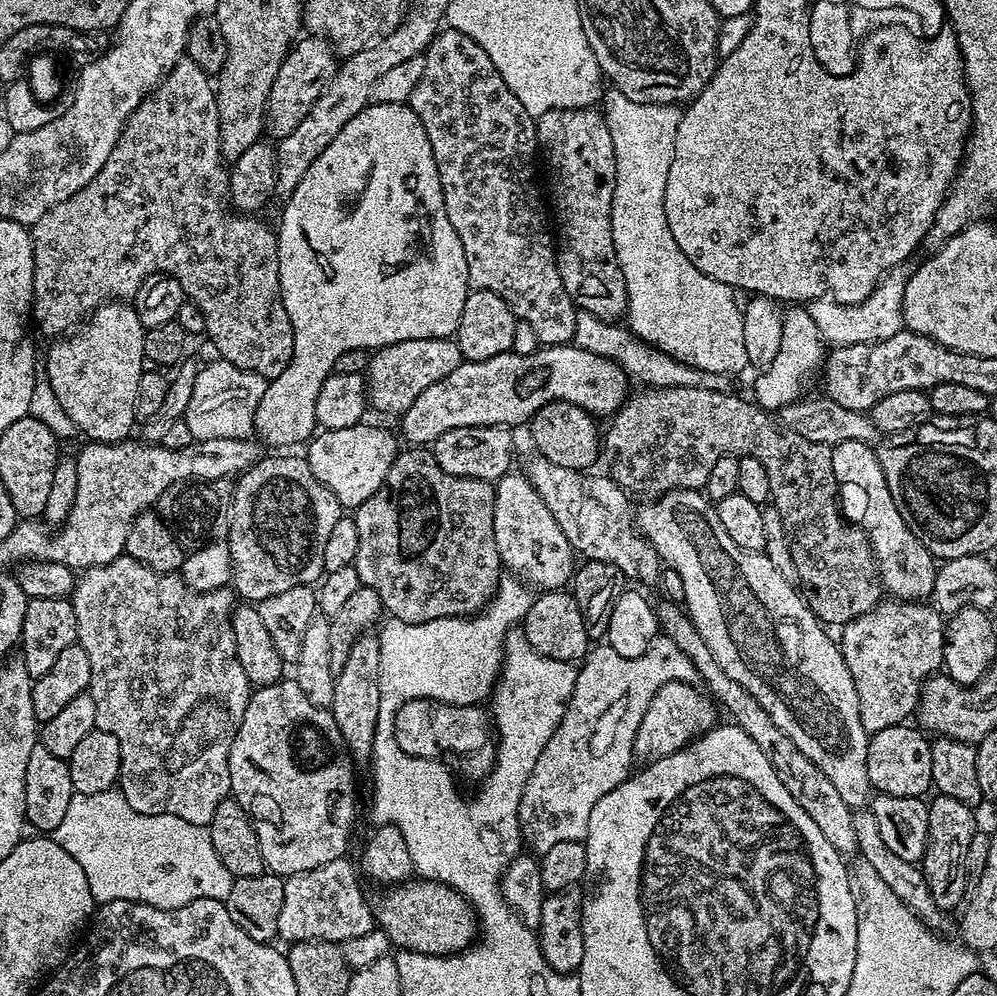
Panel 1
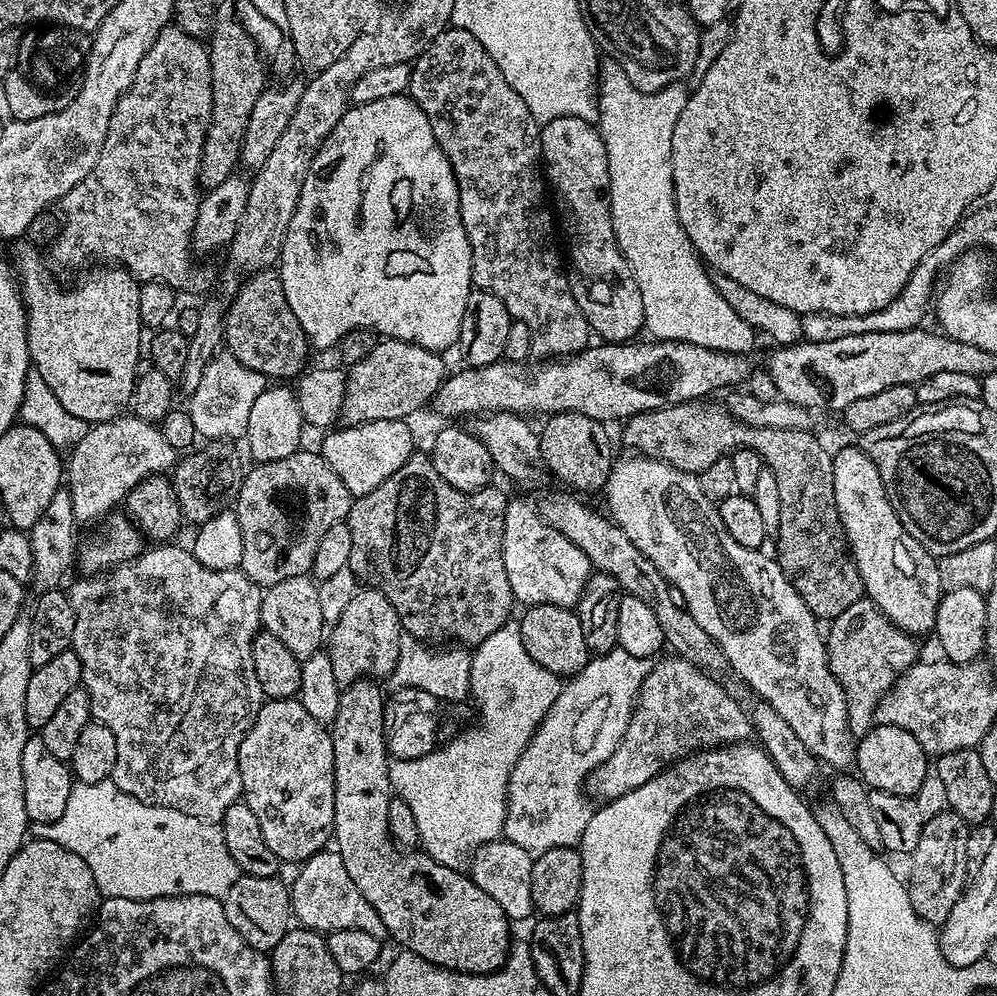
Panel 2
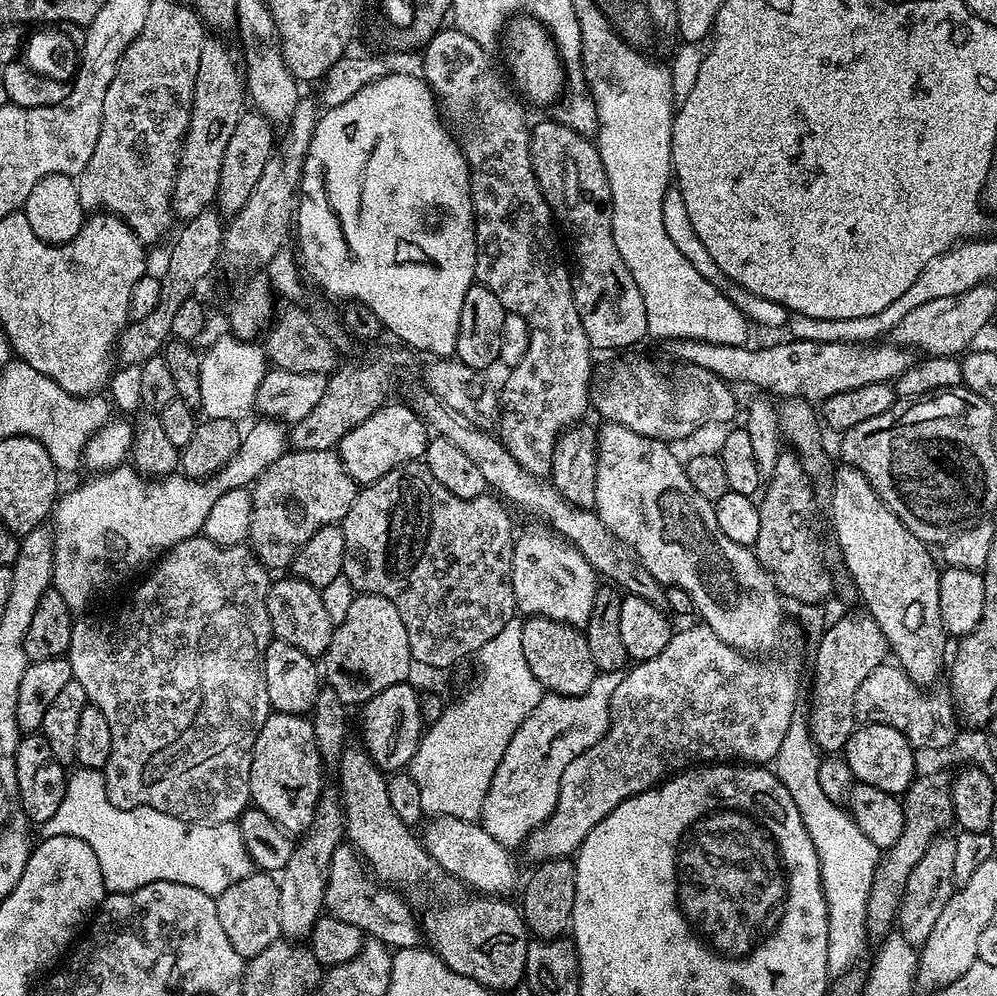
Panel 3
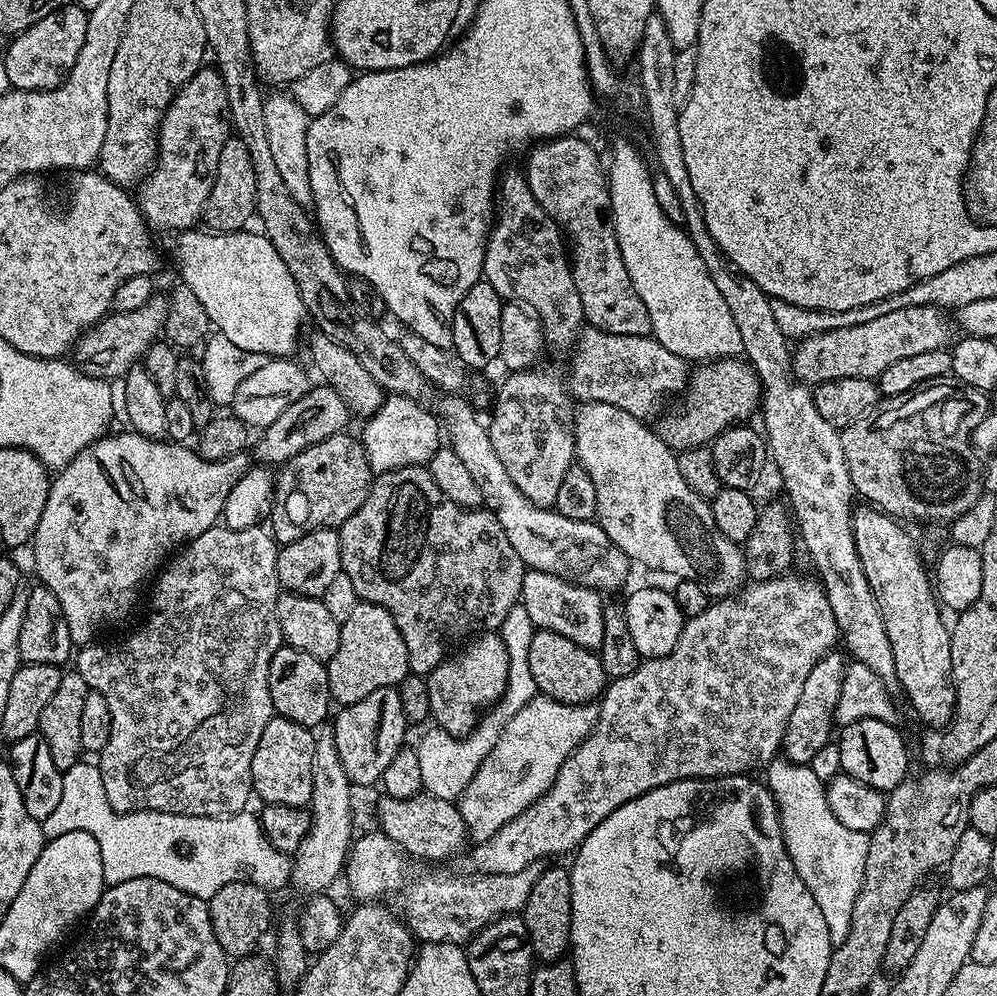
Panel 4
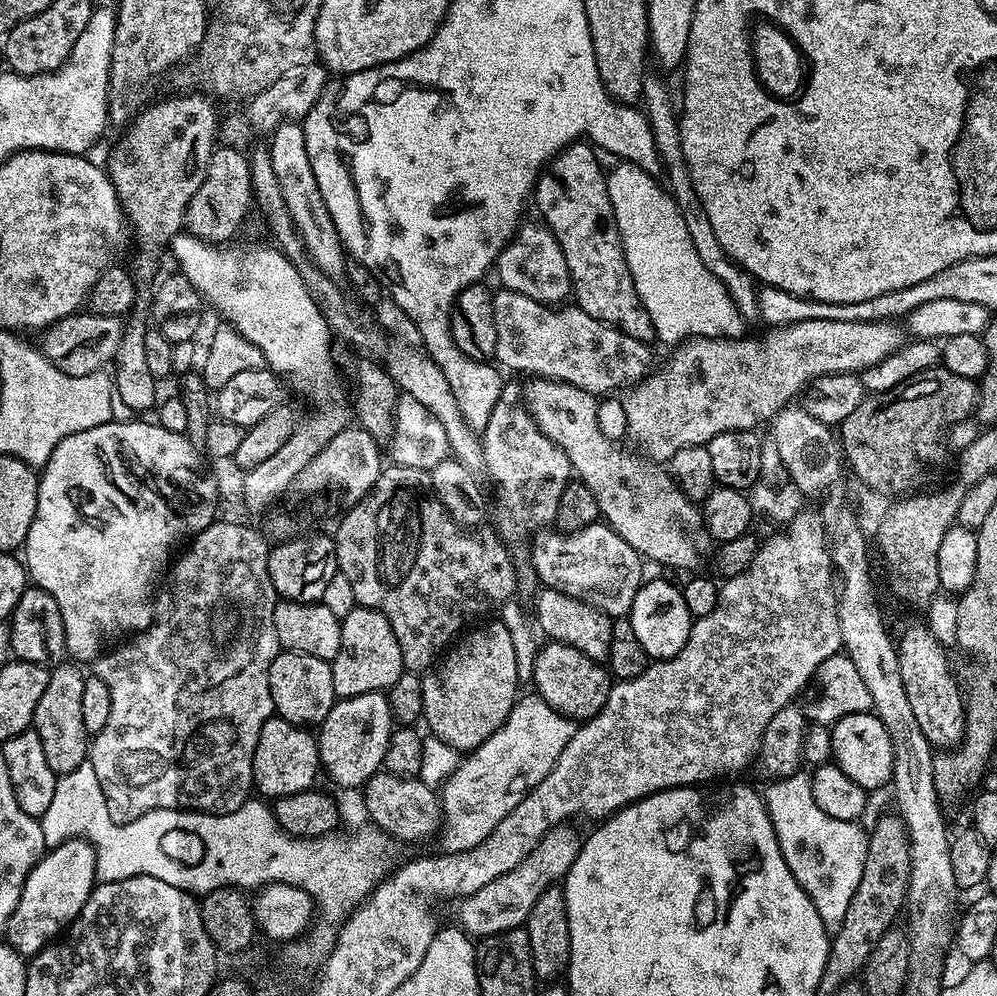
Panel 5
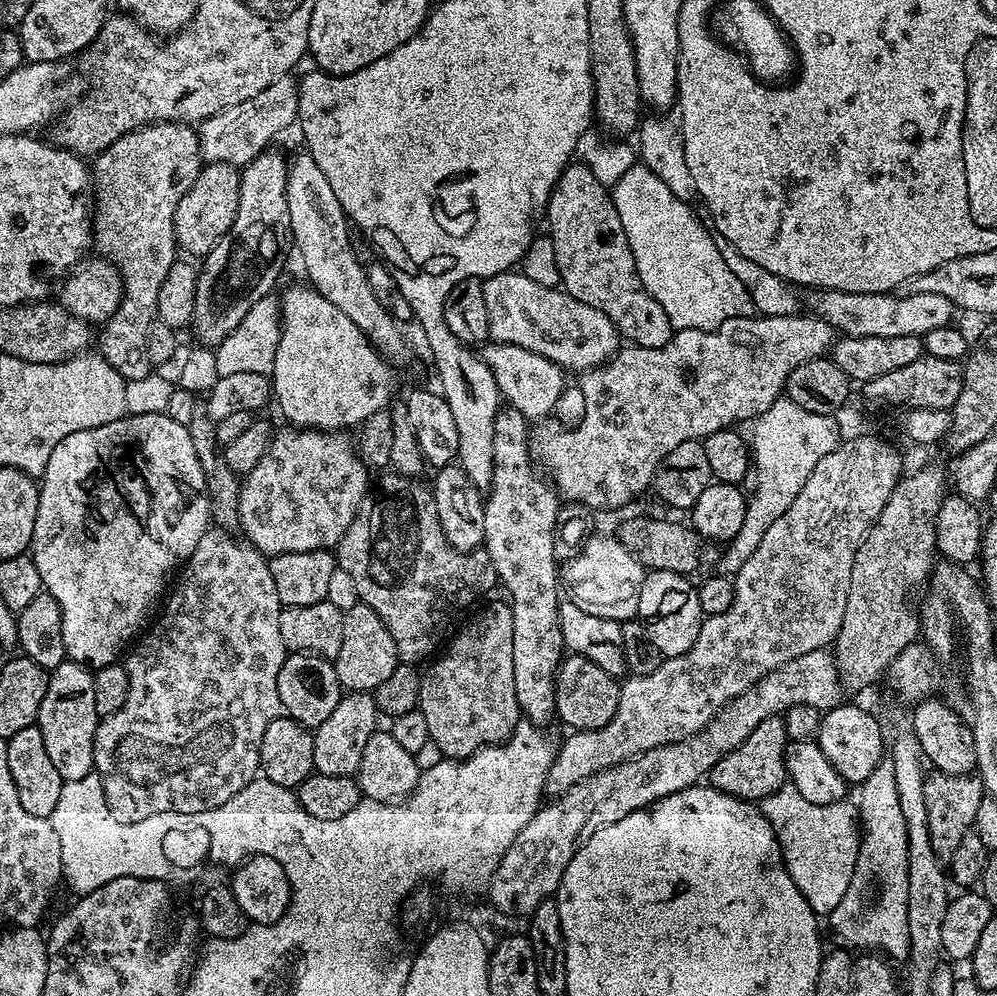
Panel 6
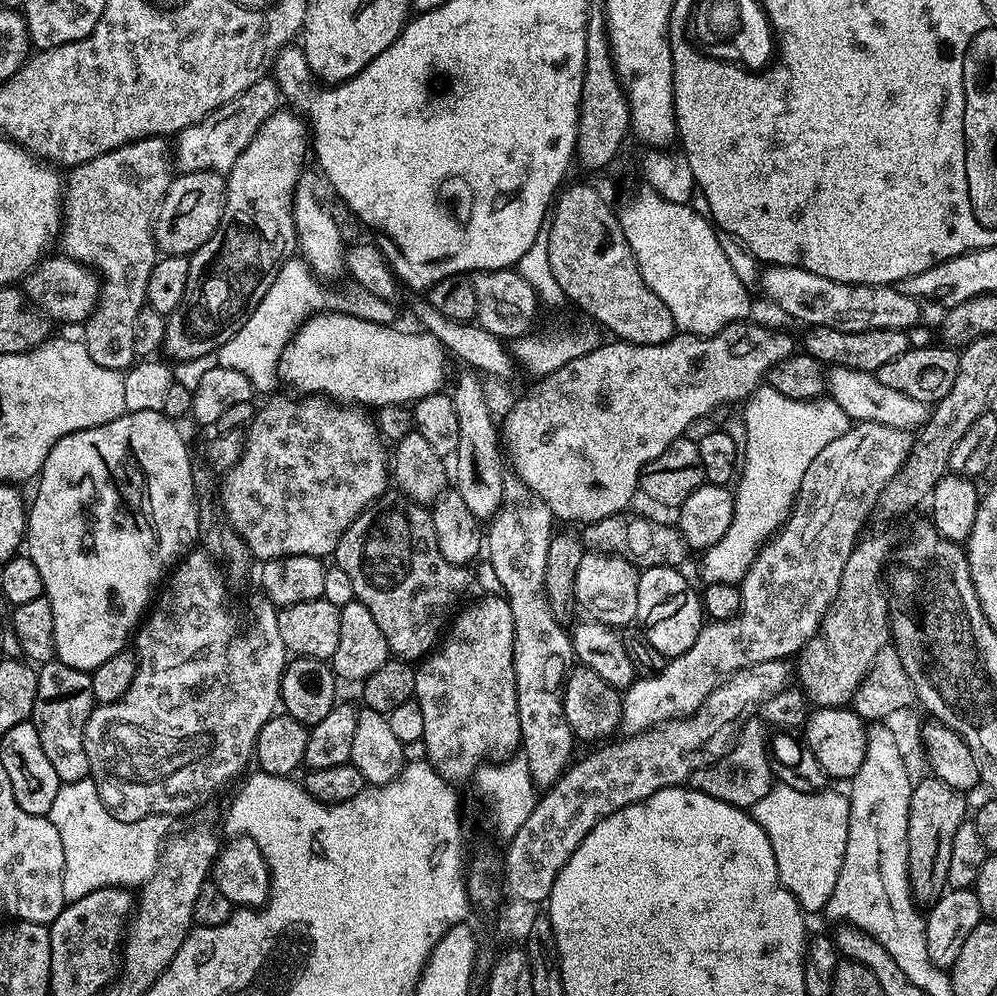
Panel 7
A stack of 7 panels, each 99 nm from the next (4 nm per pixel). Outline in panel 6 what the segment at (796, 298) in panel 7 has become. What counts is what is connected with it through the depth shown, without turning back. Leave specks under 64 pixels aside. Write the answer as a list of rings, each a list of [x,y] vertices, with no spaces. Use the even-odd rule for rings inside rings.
[[[818,288],[809,291],[807,296],[807,311],[820,320],[825,320],[837,333],[845,336],[873,336],[874,338],[919,336],[923,338],[938,327],[951,325],[954,320],[952,319],[954,306],[950,298],[942,298],[942,294],[914,294],[913,296],[902,296],[892,292],[854,294],[842,290]]]

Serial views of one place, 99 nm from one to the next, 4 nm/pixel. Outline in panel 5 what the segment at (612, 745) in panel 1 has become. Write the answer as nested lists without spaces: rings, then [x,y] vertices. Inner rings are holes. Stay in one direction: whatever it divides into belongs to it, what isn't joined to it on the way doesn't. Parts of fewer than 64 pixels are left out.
[[[538,694],[531,695],[521,695],[504,724],[492,736],[486,738],[484,744],[469,751],[461,759],[460,765],[453,770],[452,775],[444,781],[444,793],[441,791],[438,796],[442,813],[438,839],[440,838],[439,847],[443,851],[465,852],[486,839],[494,830],[494,826],[498,826],[498,822],[502,822],[502,818],[506,818],[506,814],[510,814],[510,810],[514,810],[514,806],[518,806],[518,802],[522,802],[522,798],[526,798],[526,794],[534,790],[534,786],[538,786],[538,782],[542,782],[546,774],[550,774],[554,762],[558,762],[558,754],[562,754],[566,742],[570,742],[576,732],[577,725],[573,721],[558,714],[558,710],[551,708]]]

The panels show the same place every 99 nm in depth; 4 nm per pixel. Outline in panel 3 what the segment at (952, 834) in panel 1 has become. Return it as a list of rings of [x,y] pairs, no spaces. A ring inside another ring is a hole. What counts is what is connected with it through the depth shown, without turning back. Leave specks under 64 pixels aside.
[[[941,834],[935,836],[926,846],[922,858],[918,858],[918,866],[910,870],[910,878],[906,878],[904,893],[900,896],[900,906],[898,909],[898,926],[902,931],[902,938],[910,947],[917,950],[923,948],[926,938],[930,938],[930,930],[934,930],[934,925],[938,923],[938,917],[941,916],[946,902],[950,902],[954,891],[954,846],[955,839],[951,835]]]

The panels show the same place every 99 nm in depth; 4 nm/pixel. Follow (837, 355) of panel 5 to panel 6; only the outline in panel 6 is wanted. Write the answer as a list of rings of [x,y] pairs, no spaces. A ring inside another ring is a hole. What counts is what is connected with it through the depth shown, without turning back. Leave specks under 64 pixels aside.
[[[800,314],[772,315],[776,316],[764,316],[761,320],[756,320],[755,315],[739,316],[736,320],[728,320],[719,328],[711,330],[682,328],[673,331],[672,340],[666,342],[666,346],[661,348],[621,347],[607,364],[600,368],[591,368],[589,372],[583,373],[579,377],[580,392],[584,395],[584,417],[581,418],[580,425],[577,428],[564,432],[564,428],[560,424],[540,422],[531,429],[528,438],[528,449],[532,452],[533,461],[547,473],[557,493],[565,501],[576,501],[593,510],[620,508],[623,504],[630,503],[635,496],[640,496],[644,491],[649,491],[652,488],[652,479],[656,477],[658,466],[662,462],[662,458],[666,458],[666,454],[670,454],[670,450],[682,446],[682,442],[703,441],[705,436],[714,434],[718,430],[736,426],[739,420],[755,421],[757,416],[762,415],[766,410],[770,410],[770,406],[774,406],[774,402],[781,399],[784,392],[784,383],[790,378],[790,370],[794,370],[794,366],[802,366],[802,362],[807,360],[819,360],[831,349],[834,343],[834,329],[825,320],[820,320],[811,314],[803,314],[804,316],[796,316]]]

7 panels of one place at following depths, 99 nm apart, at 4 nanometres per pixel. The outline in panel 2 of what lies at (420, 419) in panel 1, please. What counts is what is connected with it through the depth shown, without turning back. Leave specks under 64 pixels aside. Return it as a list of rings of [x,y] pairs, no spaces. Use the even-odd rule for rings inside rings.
[[[653,339],[650,344],[629,342],[626,344],[597,343],[589,346],[576,356],[560,358],[555,362],[544,362],[541,368],[532,370],[520,362],[497,362],[487,364],[484,368],[465,367],[464,372],[456,372],[447,377],[434,397],[434,405],[444,416],[468,416],[490,412],[510,412],[513,414],[529,414],[528,412],[544,412],[553,414],[560,412],[577,412],[601,422],[608,420],[627,421],[630,416],[640,412],[655,412],[658,408],[666,408],[669,404],[682,404],[693,398],[704,398],[707,392],[715,388],[728,388],[731,384],[740,384],[748,376],[748,359],[744,354],[719,352],[693,344],[683,344],[672,340]]]

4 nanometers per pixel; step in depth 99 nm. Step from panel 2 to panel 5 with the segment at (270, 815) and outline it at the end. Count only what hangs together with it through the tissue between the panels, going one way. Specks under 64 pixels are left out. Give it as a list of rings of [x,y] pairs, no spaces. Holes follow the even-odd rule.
[[[275,714],[264,723],[262,734],[258,734],[252,763],[252,782],[261,797],[279,798],[298,794],[317,783],[316,772],[318,776],[321,771],[320,752],[316,748],[316,736],[308,731],[307,727],[291,724]]]

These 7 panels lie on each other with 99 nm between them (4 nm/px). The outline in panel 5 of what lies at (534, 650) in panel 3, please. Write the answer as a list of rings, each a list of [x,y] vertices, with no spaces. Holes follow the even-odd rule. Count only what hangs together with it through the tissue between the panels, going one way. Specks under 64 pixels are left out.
[[[548,642],[545,645],[545,648],[543,645],[537,651],[536,660],[532,663],[530,679],[536,683],[535,691],[551,708],[558,710],[558,714],[568,717],[573,722],[591,720],[593,716],[597,716],[602,706],[606,706],[606,698],[610,698],[610,690],[614,683],[607,667],[601,661],[591,660],[589,656],[582,654],[582,650],[574,650],[574,646],[555,642]]]

